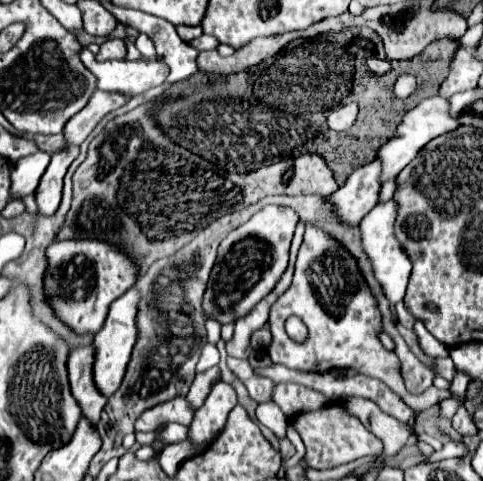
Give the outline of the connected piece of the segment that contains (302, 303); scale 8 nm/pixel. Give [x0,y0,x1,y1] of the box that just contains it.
[265,226,449,410]

